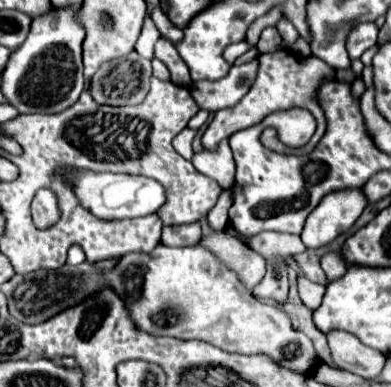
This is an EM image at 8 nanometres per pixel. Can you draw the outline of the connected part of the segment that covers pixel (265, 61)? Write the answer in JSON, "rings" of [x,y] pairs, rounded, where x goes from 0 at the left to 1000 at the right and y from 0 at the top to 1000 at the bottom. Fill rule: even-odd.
{"rings":[[[714,127],[714,132],[698,132],[698,137],[662,142],[662,183],[657,183],[657,204],[652,204],[647,225],[637,230],[637,240],[606,271],[581,276],[581,282],[565,282],[565,287],[550,292],[545,313],[535,318],[529,339],[519,344],[519,385],[524,390],[550,390],[570,359],[591,354],[611,333],[627,333],[627,328],[642,328],[642,323],[668,318],[698,287],[744,282],[744,276],[775,276],[775,282],[790,282],[801,292],[801,302],[811,307],[811,339],[801,344],[801,354],[795,354],[795,364],[785,375],[760,380],[760,385],[724,375],[708,351],[706,336],[696,328],[680,331],[673,339],[668,367],[673,375],[683,375],[685,385],[698,385],[708,395],[780,401],[780,395],[801,390],[806,375],[811,375],[811,364],[826,354],[831,323],[836,323],[826,276],[811,261],[811,240],[816,240],[821,220],[831,220],[852,199],[857,199],[857,183],[852,178],[836,178],[831,158],[821,158],[821,152],[801,147],[801,142],[785,147],[785,152],[765,152],[754,137],[744,137],[734,127]]]}

